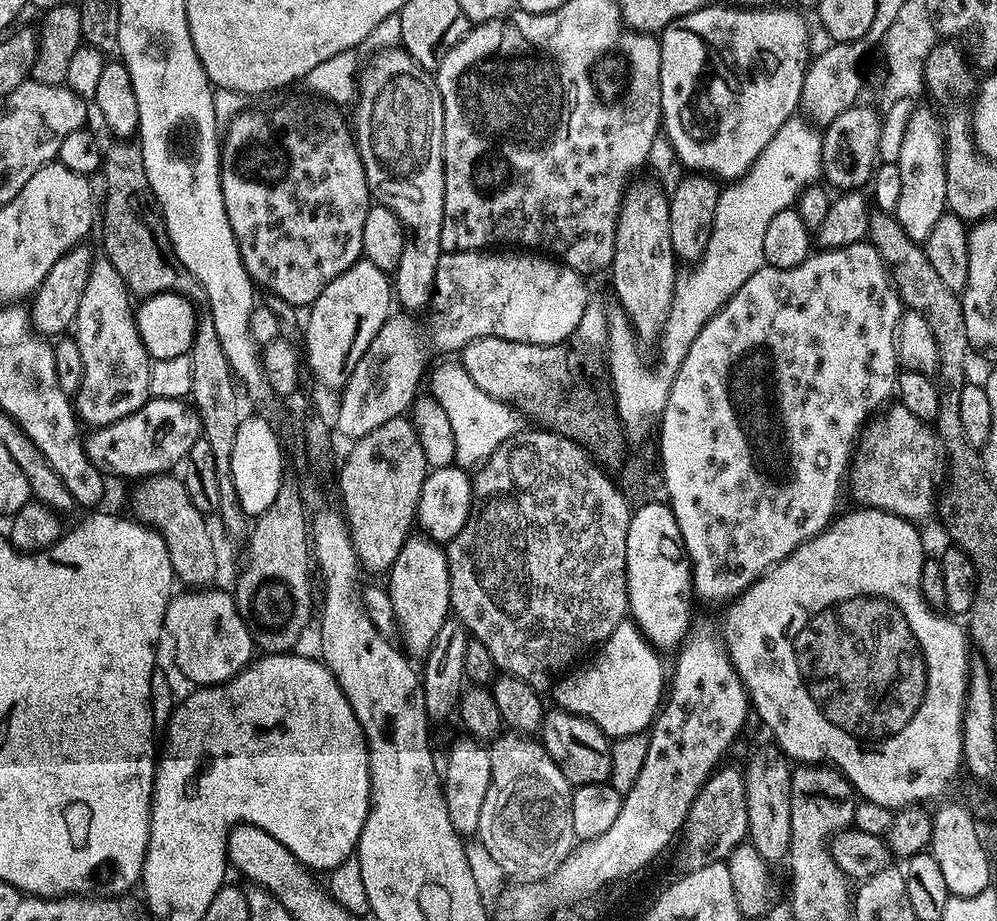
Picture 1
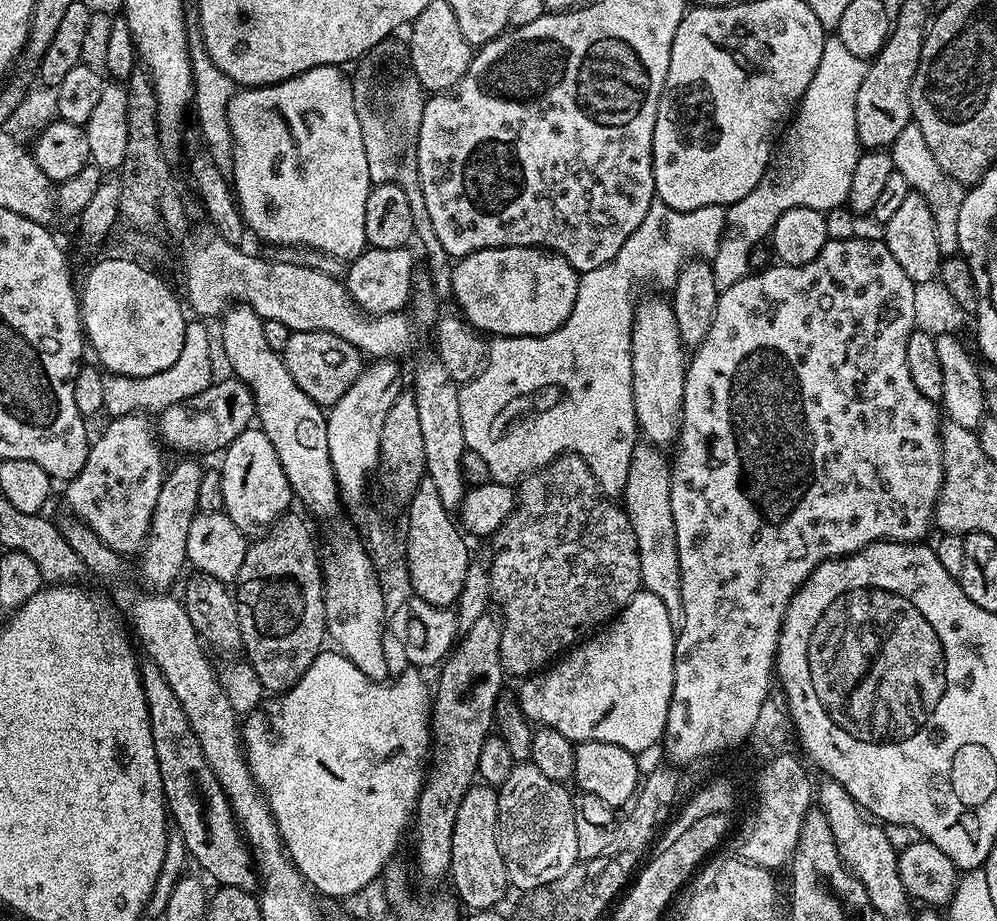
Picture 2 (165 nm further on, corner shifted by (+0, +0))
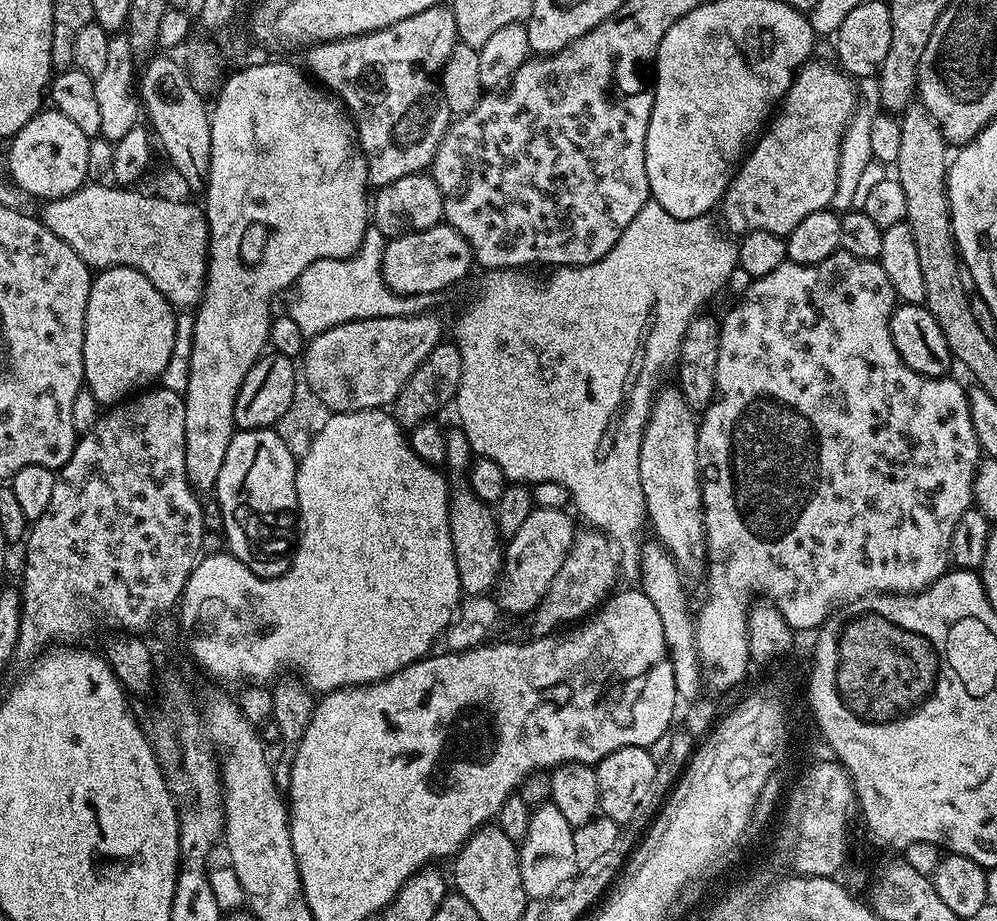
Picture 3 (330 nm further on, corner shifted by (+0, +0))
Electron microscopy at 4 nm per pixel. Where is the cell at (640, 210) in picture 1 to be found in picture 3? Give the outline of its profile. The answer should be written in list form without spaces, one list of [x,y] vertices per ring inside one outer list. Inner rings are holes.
[[[661,387],[652,402],[652,409],[642,434],[642,446],[638,458],[638,474],[642,478],[644,504],[648,507],[646,517],[650,528],[656,531],[655,539],[663,545],[665,551],[685,577],[703,577],[706,572],[706,553],[704,550],[704,503],[700,493],[700,467],[698,466],[698,427],[697,417],[692,407],[682,398],[679,387]]]

